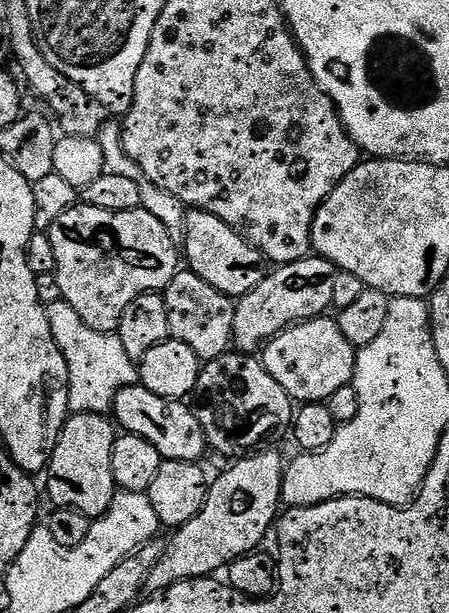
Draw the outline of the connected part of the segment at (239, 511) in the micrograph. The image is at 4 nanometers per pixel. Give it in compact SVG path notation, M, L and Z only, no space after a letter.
M274 450L235 459L227 472L211 479L208 498L200 514L166 540L160 562L152 566L152 574L146 579L147 593L161 594L185 580L213 577L239 556L255 551L269 532L271 535L280 516L284 460L270 451Z

